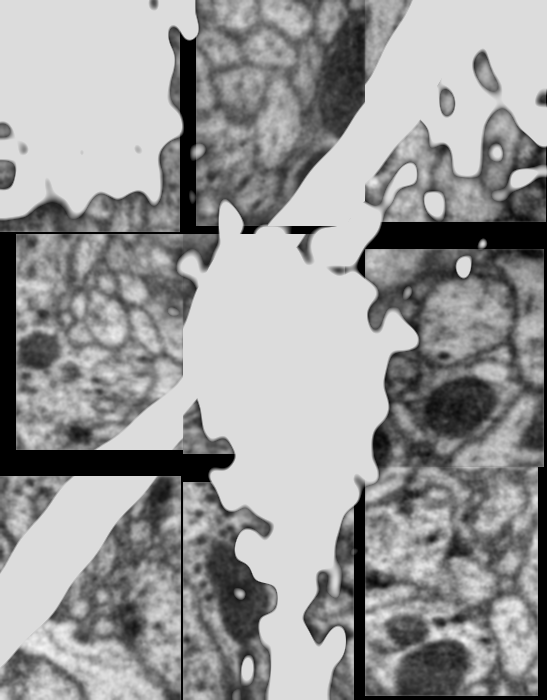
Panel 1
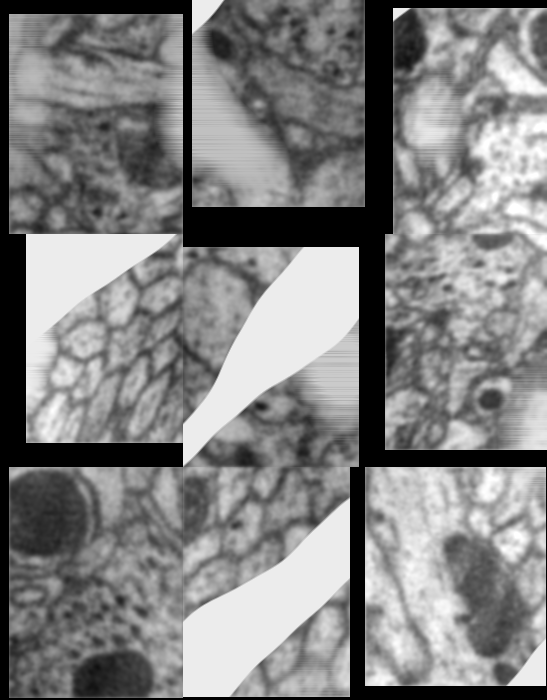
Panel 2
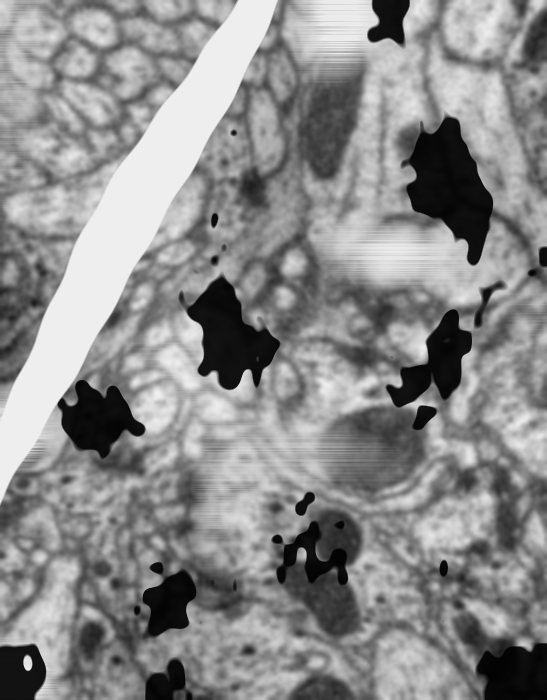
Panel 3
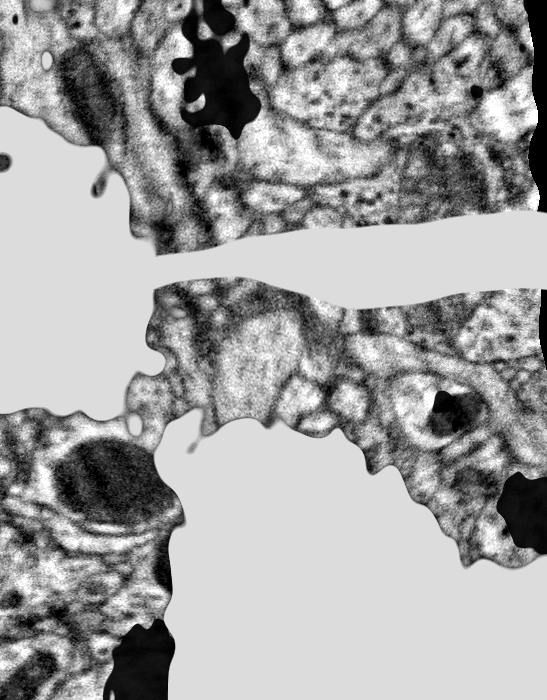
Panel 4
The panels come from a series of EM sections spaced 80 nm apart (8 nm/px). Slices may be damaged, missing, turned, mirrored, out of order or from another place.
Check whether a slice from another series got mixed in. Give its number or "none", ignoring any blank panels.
none

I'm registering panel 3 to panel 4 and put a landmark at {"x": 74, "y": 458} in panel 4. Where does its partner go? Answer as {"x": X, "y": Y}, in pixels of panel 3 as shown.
{"x": 407, "y": 417}

